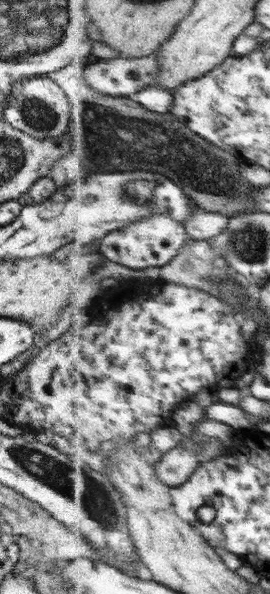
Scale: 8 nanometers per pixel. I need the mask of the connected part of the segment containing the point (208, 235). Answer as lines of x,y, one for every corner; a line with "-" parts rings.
197,205
194,206
184,227
193,240
209,241
227,229
229,219
230,217
223,213
205,211

